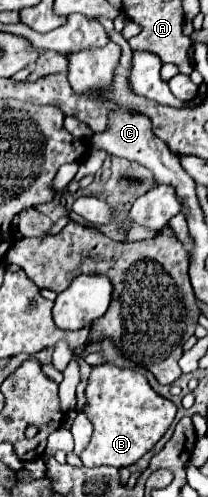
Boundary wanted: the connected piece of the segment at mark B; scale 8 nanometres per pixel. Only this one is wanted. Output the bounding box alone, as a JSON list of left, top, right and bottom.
[81,365,177,469]

